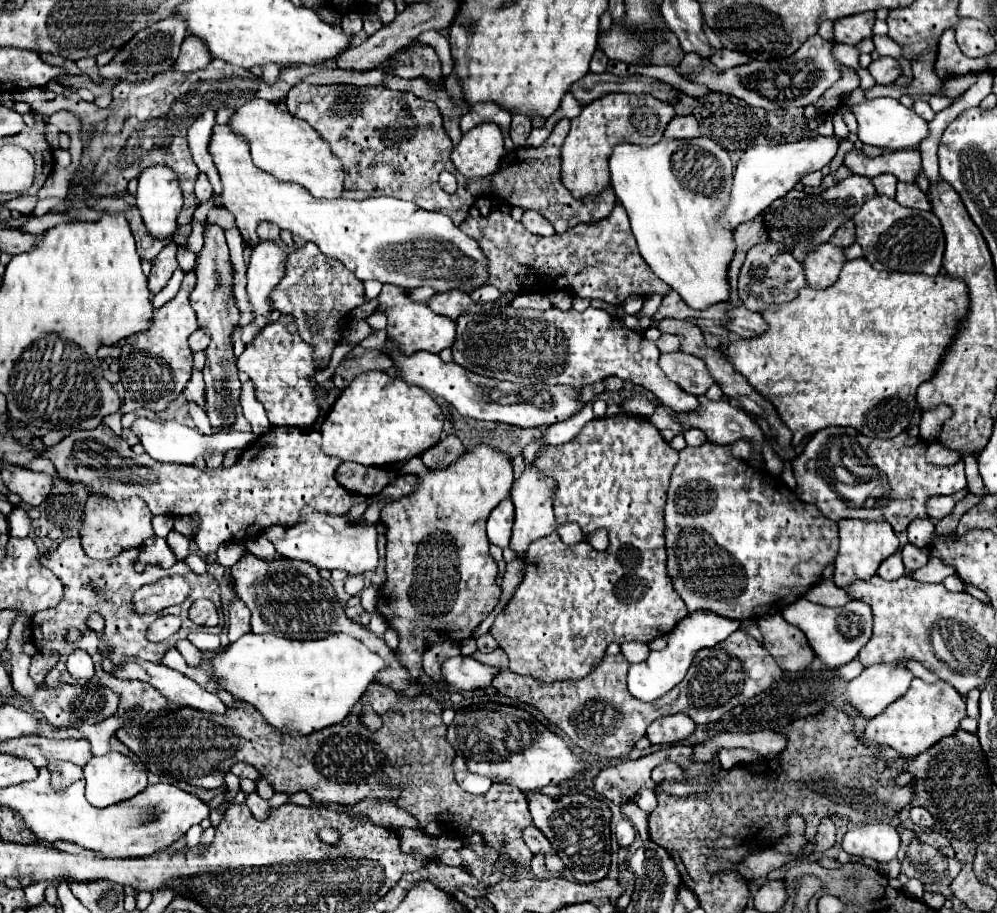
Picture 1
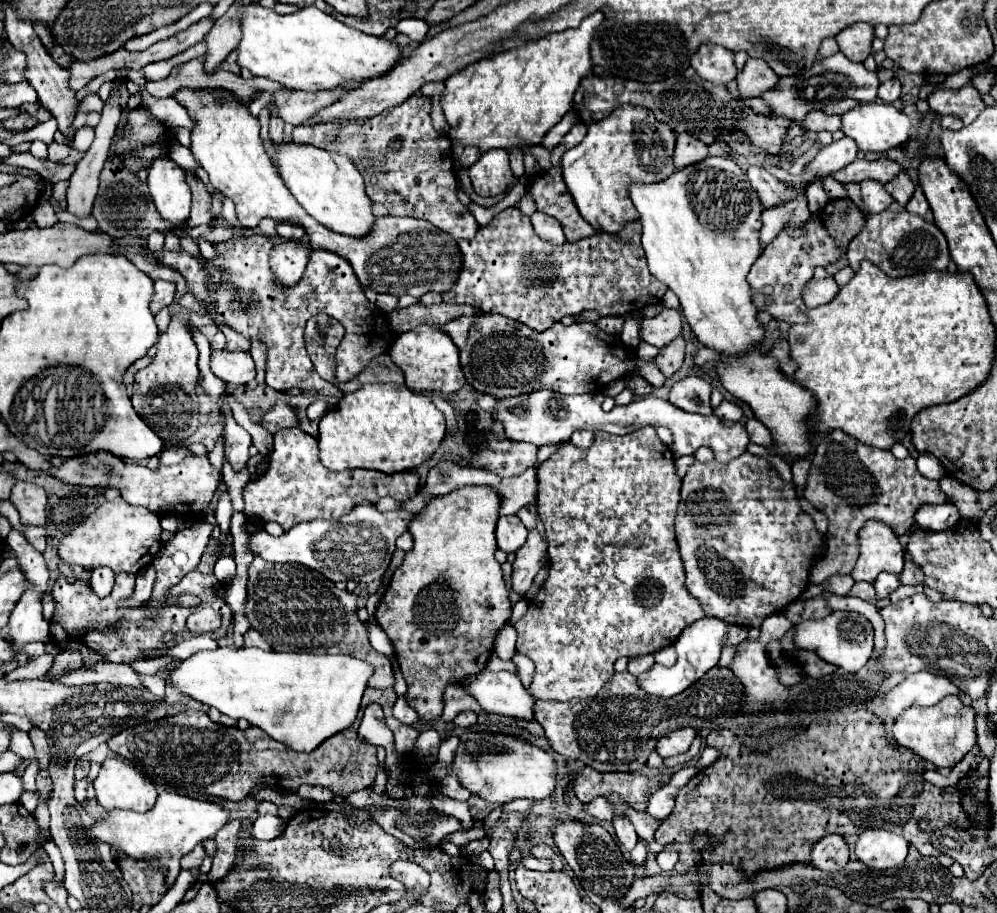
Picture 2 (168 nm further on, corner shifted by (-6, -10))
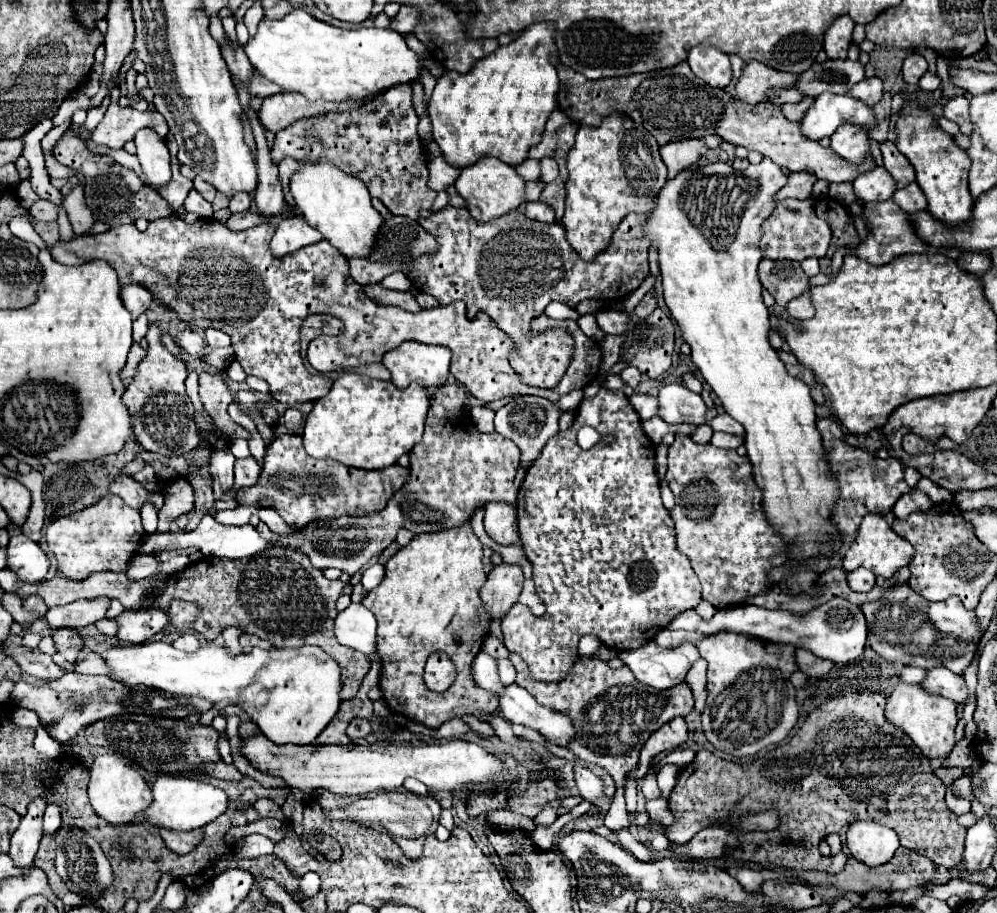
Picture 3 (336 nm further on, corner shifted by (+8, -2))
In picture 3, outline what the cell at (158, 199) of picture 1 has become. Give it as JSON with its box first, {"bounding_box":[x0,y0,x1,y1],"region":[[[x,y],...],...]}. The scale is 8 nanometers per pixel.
{"bounding_box":[134,129,172,189],"region":[[[142,129],[134,137],[134,143],[138,149],[136,155],[140,159],[144,175],[156,189],[160,189],[172,177],[170,175],[170,153],[168,153],[164,139],[158,133],[154,133],[154,129]]]}

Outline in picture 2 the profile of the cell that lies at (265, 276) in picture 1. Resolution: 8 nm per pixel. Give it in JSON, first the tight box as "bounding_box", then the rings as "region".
{"bounding_box":[270,241,310,285],"region":[[[278,241],[270,251],[270,269],[278,285],[296,285],[308,263],[310,247],[298,241]]]}

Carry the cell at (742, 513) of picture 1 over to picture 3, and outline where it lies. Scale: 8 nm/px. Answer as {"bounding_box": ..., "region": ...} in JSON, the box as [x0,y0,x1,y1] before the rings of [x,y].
{"bounding_box":[666,435,786,609],"region":[[[676,435],[676,441],[670,445],[668,449],[668,473],[666,473],[666,483],[668,487],[672,489],[674,497],[676,497],[676,507],[672,511],[672,519],[674,519],[674,525],[676,525],[676,539],[678,539],[678,551],[682,551],[684,555],[688,555],[688,559],[692,561],[692,569],[694,573],[698,575],[700,583],[702,583],[702,599],[710,601],[716,609],[724,609],[724,607],[730,607],[730,605],[738,605],[742,601],[746,601],[746,597],[752,597],[752,595],[760,595],[768,589],[768,577],[766,573],[770,571],[770,557],[772,555],[778,555],[778,553],[784,553],[786,549],[786,543],[782,541],[782,537],[774,531],[774,527],[766,521],[764,517],[764,511],[762,511],[762,491],[760,487],[756,485],[754,477],[752,477],[752,465],[748,461],[748,457],[740,457],[736,451],[732,449],[716,449],[714,445],[698,445],[692,441],[690,435]]]}

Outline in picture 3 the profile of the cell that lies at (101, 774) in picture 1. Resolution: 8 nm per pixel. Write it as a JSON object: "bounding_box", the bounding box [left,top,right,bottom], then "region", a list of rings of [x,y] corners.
{"bounding_box":[88,755,152,825],"region":[[[114,755],[96,757],[96,761],[90,769],[88,797],[90,797],[94,811],[98,811],[100,817],[104,817],[116,825],[140,823],[144,817],[144,811],[152,805],[152,789],[144,781],[144,777],[136,769],[126,765],[120,757],[114,757]]]}

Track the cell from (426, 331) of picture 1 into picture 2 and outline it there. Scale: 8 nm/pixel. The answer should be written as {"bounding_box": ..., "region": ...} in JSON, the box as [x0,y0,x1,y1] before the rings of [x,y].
{"bounding_box":[390,325,466,393],"region":[[[418,325],[412,331],[406,331],[402,335],[398,335],[394,339],[394,343],[390,345],[390,357],[392,361],[404,371],[406,375],[406,385],[412,391],[442,391],[442,393],[454,393],[456,389],[460,389],[462,385],[466,385],[464,373],[460,369],[460,361],[458,361],[458,349],[452,343],[452,339],[440,331],[434,325]]]}

